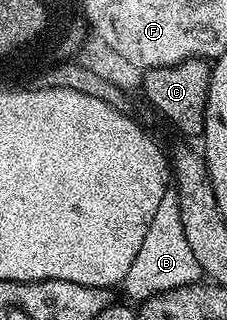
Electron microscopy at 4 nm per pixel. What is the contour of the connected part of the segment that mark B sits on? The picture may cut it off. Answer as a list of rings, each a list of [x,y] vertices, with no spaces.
[[[168,188],[163,198],[157,202],[156,212],[150,216],[148,231],[141,240],[139,253],[134,256],[132,268],[125,274],[122,290],[134,302],[141,302],[168,290],[182,288],[184,285],[199,283],[203,271],[190,249],[182,220],[180,219],[180,200],[177,189]]]

